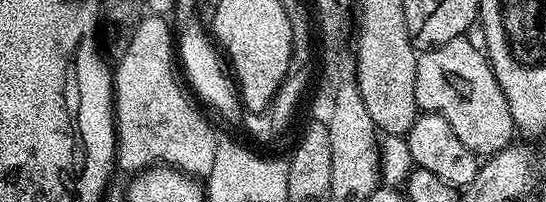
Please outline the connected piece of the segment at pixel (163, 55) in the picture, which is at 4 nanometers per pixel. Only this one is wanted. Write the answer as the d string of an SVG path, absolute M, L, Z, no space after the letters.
M144 16L136 23L136 31L128 36L128 47L124 54L119 55L117 66L114 66L112 75L112 100L114 103L114 121L116 123L116 161L115 165L120 166L124 170L132 170L131 172L139 172L146 170L150 166L166 165L171 166L173 170L181 170L183 174L193 176L207 176L210 168L214 168L214 152L216 151L216 143L218 135L216 130L210 123L204 119L204 114L200 110L196 110L197 103L194 101L193 95L186 89L185 83L176 79L178 74L178 55L177 47L174 45L174 30L168 27L169 19L164 16Z

